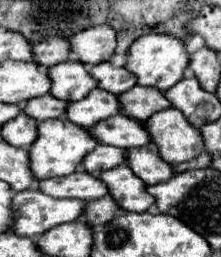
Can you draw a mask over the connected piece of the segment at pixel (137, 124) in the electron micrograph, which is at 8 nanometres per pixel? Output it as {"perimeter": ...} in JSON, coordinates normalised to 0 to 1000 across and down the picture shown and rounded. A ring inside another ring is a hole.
{"perimeter":[[[557,440],[511,447],[511,463],[466,463],[403,510],[412,510],[421,541],[439,541],[439,556],[511,564],[511,572],[548,572],[548,580],[647,572],[647,564],[683,556],[674,518],[647,494],[647,479],[620,463],[584,463]]]}

